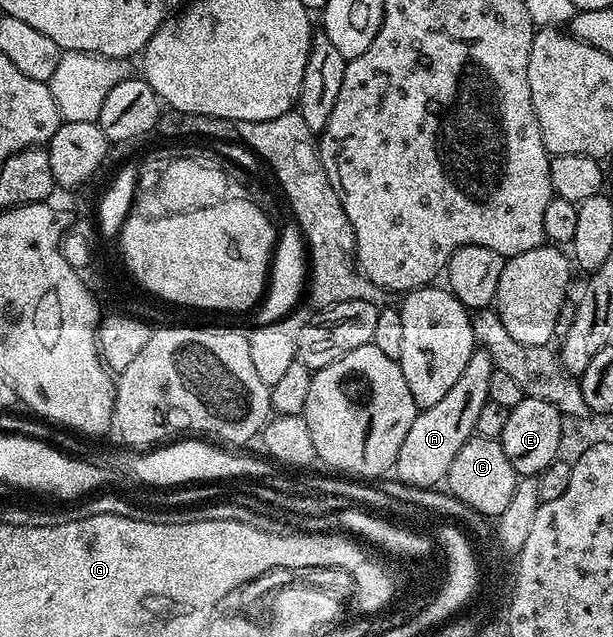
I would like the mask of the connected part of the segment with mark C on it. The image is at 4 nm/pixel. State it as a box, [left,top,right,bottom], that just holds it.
[446,434,519,518]

